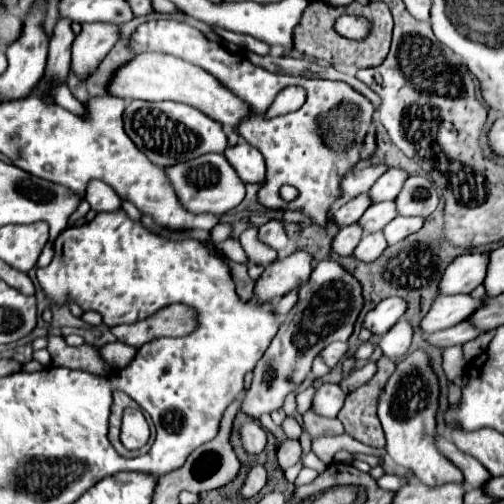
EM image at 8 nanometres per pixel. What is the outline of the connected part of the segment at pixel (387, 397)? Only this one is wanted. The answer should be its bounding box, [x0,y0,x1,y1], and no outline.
[377,349,463,487]

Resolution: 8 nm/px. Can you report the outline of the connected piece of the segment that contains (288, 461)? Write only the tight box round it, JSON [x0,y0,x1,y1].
[277,439,303,471]

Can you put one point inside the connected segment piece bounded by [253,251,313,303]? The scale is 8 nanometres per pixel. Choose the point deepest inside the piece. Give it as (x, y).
(282, 275)

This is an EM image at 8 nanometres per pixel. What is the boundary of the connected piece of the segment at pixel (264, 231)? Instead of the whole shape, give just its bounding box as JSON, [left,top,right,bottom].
[259,221,287,251]

